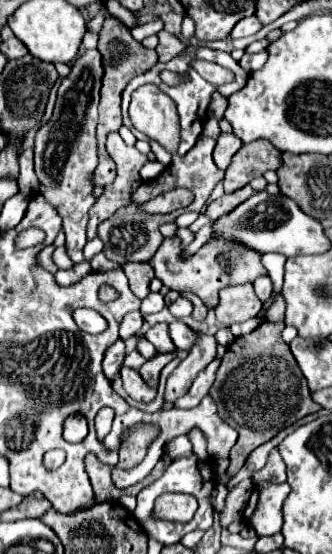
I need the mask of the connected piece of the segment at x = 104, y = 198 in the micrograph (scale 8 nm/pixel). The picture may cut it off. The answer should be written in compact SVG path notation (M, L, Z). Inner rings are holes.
M118 133L108 135L106 149L114 159L114 163L118 165L118 175L112 185L104 187L104 193L96 199L96 203L90 209L88 239L96 237L96 227L104 219L112 217L120 207L126 207L128 203L132 203L132 191L142 183L140 169L148 161L148 157L142 155L136 147L128 147Z

